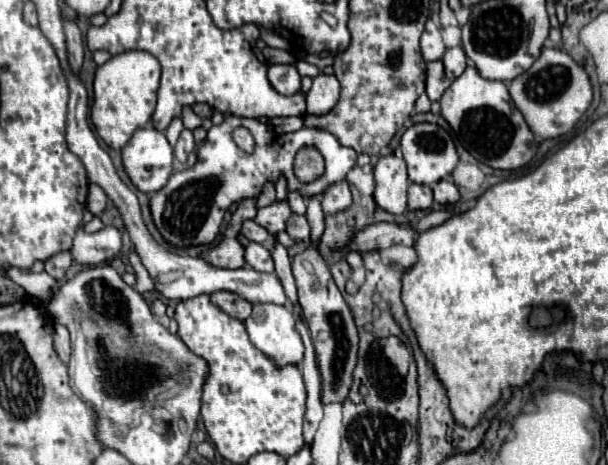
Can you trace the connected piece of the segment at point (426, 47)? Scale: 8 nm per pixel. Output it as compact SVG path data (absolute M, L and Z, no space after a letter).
M427 20L423 36L421 36L421 54L425 62L433 62L433 60L441 60L445 52L445 44L441 40L441 28L435 26L431 20Z

